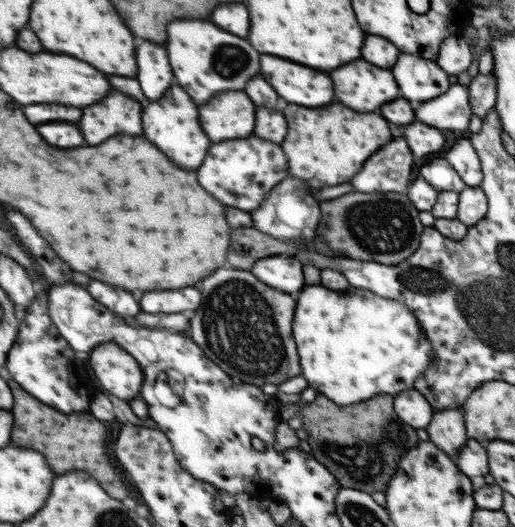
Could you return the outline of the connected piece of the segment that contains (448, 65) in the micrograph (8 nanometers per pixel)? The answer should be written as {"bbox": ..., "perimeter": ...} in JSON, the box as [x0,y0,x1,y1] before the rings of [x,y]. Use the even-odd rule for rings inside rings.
{"bbox":[437,35,473,79],"perimeter":[[[463,35],[447,36],[439,51],[437,64],[445,69],[452,79],[455,79],[458,74],[465,73],[473,62],[470,46]]]}

